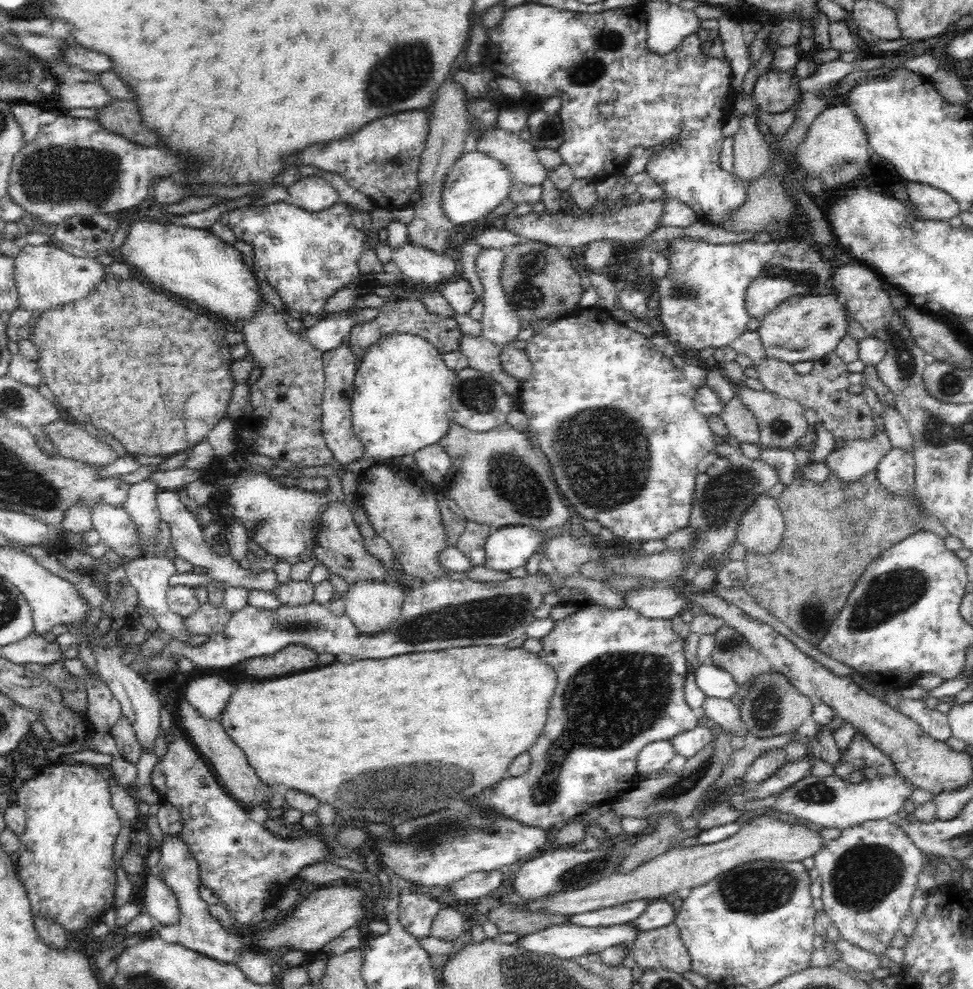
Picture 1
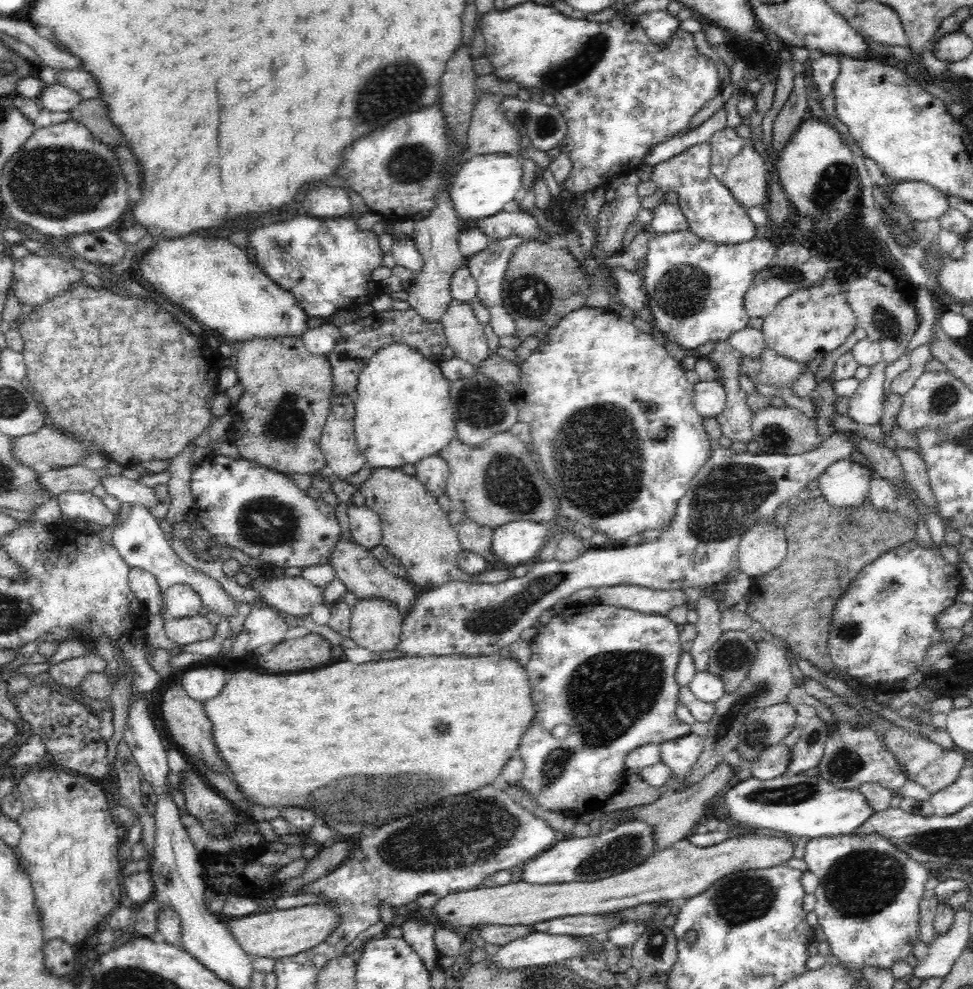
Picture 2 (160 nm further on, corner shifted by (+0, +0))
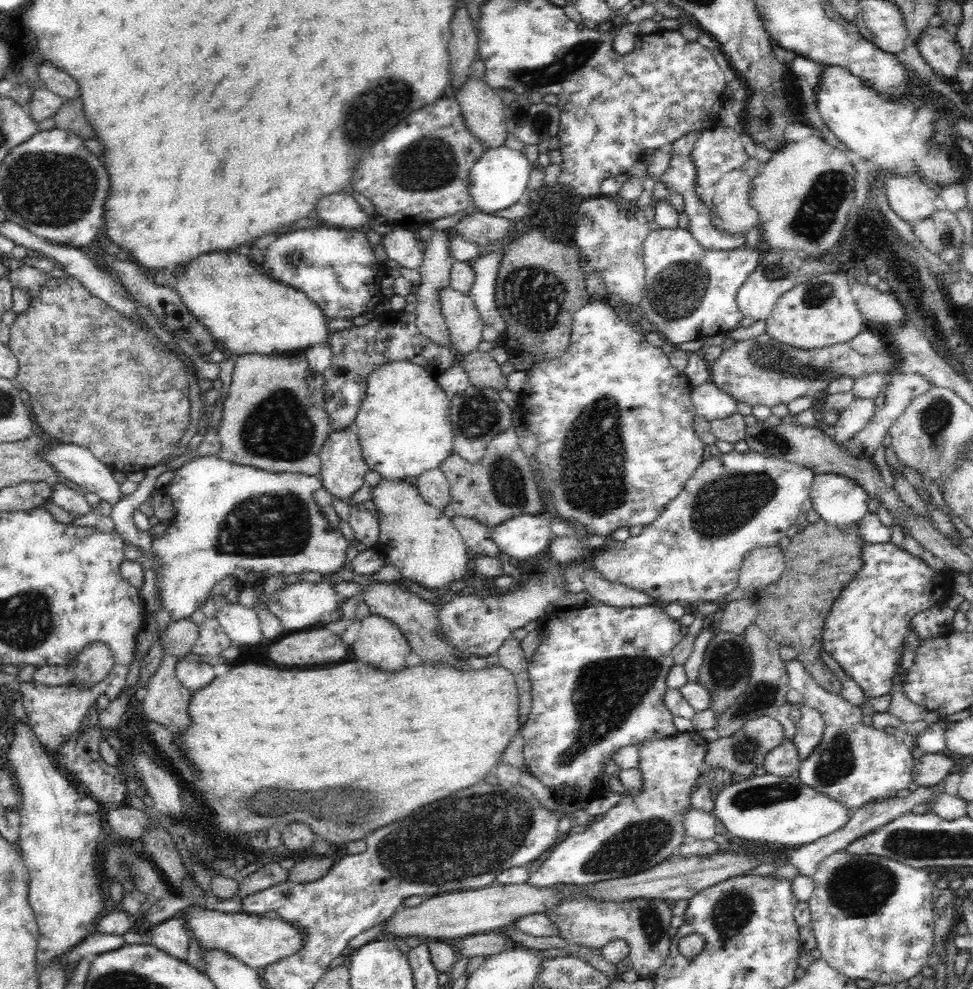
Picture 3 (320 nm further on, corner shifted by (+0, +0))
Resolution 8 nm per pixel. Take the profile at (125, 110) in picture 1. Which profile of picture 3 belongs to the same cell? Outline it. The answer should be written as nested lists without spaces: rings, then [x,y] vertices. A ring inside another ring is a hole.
[[[79,97],[65,99],[56,114],[53,114],[54,126],[62,130],[73,131],[80,138],[95,138],[95,130],[88,124],[83,111],[83,104]]]

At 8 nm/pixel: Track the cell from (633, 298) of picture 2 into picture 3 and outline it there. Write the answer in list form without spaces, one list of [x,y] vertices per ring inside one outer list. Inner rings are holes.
[[[600,195],[584,199],[577,213],[574,242],[592,268],[600,272],[607,295],[614,296],[614,300],[620,300],[622,304],[638,305],[646,284],[643,242],[650,232],[648,224],[641,224],[634,212],[622,210],[615,196]]]

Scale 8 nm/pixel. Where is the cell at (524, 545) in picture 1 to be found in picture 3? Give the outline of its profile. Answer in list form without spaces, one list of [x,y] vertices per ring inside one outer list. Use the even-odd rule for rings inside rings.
[[[519,514],[493,527],[493,539],[502,553],[526,560],[548,548],[554,537],[548,516]]]

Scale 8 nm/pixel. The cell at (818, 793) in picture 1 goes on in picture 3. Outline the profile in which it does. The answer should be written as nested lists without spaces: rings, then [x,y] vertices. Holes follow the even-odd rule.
[[[766,773],[743,781],[732,782],[711,799],[716,820],[724,824],[727,835],[756,844],[783,844],[791,849],[795,844],[805,845],[841,829],[849,821],[852,810],[837,799],[806,786],[794,776],[779,777]]]

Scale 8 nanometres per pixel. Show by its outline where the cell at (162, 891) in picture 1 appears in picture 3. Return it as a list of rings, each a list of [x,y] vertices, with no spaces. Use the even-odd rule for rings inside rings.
[[[173,917],[150,928],[151,944],[170,956],[185,962],[190,946],[190,936],[186,929],[186,922],[182,918]]]

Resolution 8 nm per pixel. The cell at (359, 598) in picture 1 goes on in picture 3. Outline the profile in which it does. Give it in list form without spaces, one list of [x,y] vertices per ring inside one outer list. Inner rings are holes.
[[[371,614],[361,620],[361,629],[352,644],[352,656],[362,666],[378,666],[380,670],[402,670],[406,666],[406,658],[411,652],[409,641],[405,634],[388,618],[382,618],[380,614]]]

